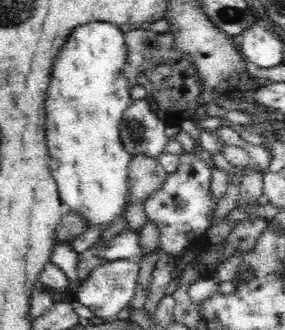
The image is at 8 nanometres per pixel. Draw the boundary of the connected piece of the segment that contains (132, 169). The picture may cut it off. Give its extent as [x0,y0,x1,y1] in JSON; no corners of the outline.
[127,153,168,206]

